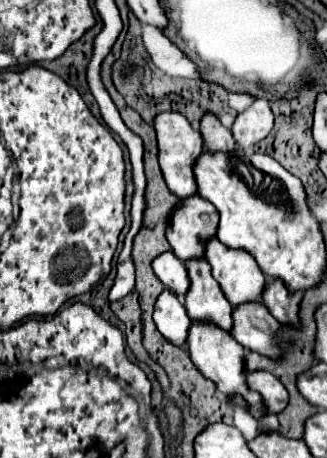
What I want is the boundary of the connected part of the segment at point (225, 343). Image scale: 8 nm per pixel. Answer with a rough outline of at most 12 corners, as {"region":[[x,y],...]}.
{"region":[[192,324],[190,358],[230,402],[242,396],[270,434],[262,396],[248,388],[244,348],[218,328]]}

